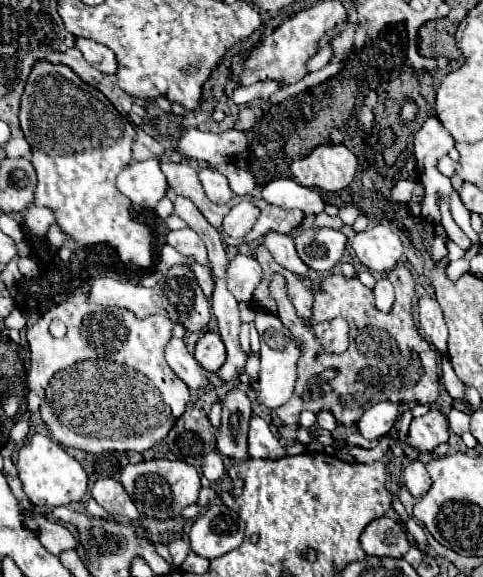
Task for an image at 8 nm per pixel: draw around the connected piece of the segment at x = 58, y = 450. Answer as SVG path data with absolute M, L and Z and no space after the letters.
M35 434L23 444L23 466L17 466L17 472L23 482L23 492L35 506L67 506L79 502L87 492L85 468L45 434Z

